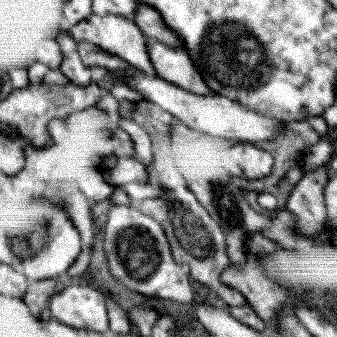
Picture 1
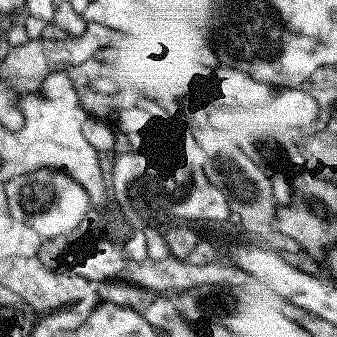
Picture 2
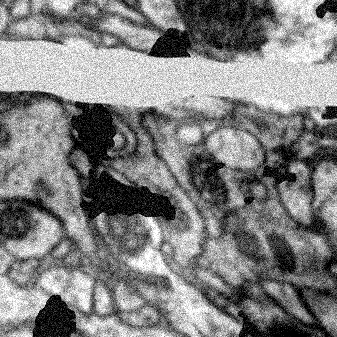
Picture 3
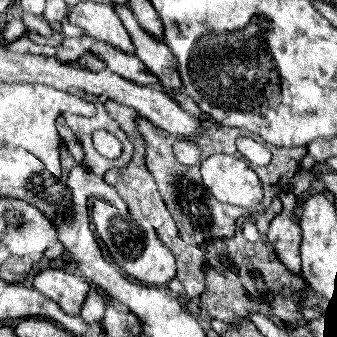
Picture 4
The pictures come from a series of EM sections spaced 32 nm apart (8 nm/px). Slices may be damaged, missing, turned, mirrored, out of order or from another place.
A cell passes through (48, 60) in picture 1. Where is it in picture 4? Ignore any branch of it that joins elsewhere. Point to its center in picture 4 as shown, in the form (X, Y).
(33, 0)

